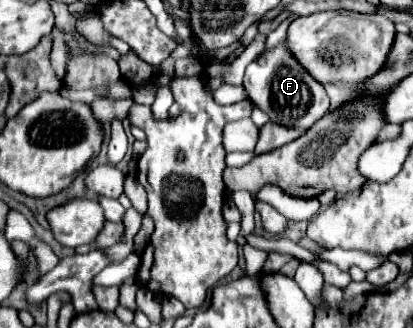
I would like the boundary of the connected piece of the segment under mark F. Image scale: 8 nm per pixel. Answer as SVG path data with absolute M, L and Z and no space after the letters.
M286 40L278 46L264 50L244 74L244 88L250 94L250 100L270 116L272 122L298 122L300 128L310 128L318 118L322 118L328 108L330 100L326 96L324 86L314 80L308 70L294 58Z

